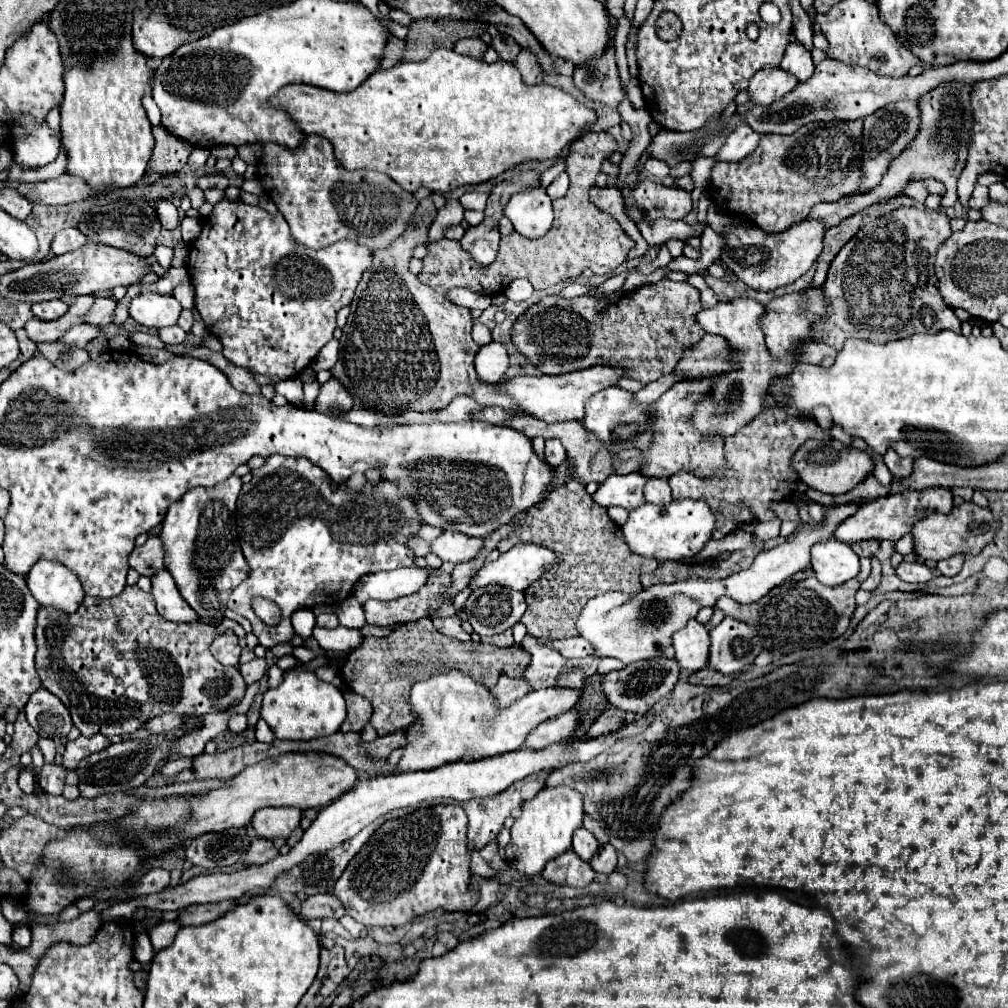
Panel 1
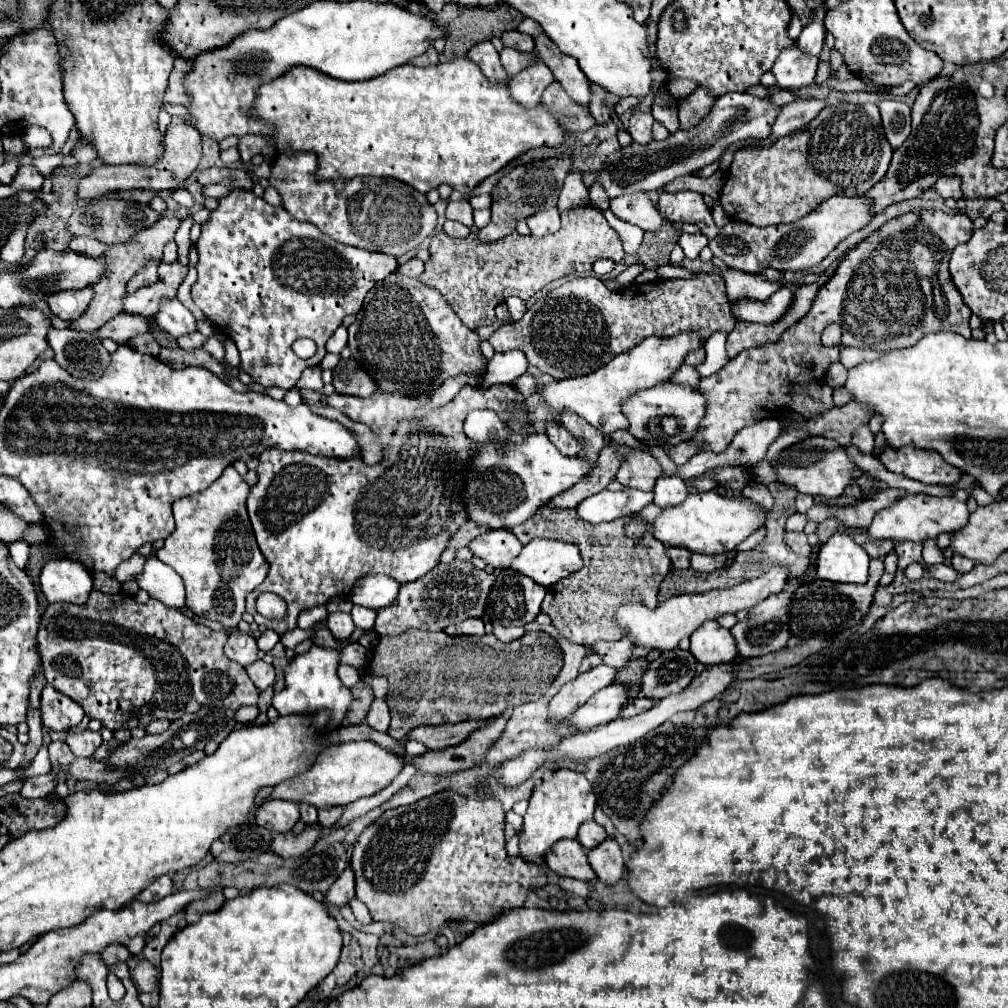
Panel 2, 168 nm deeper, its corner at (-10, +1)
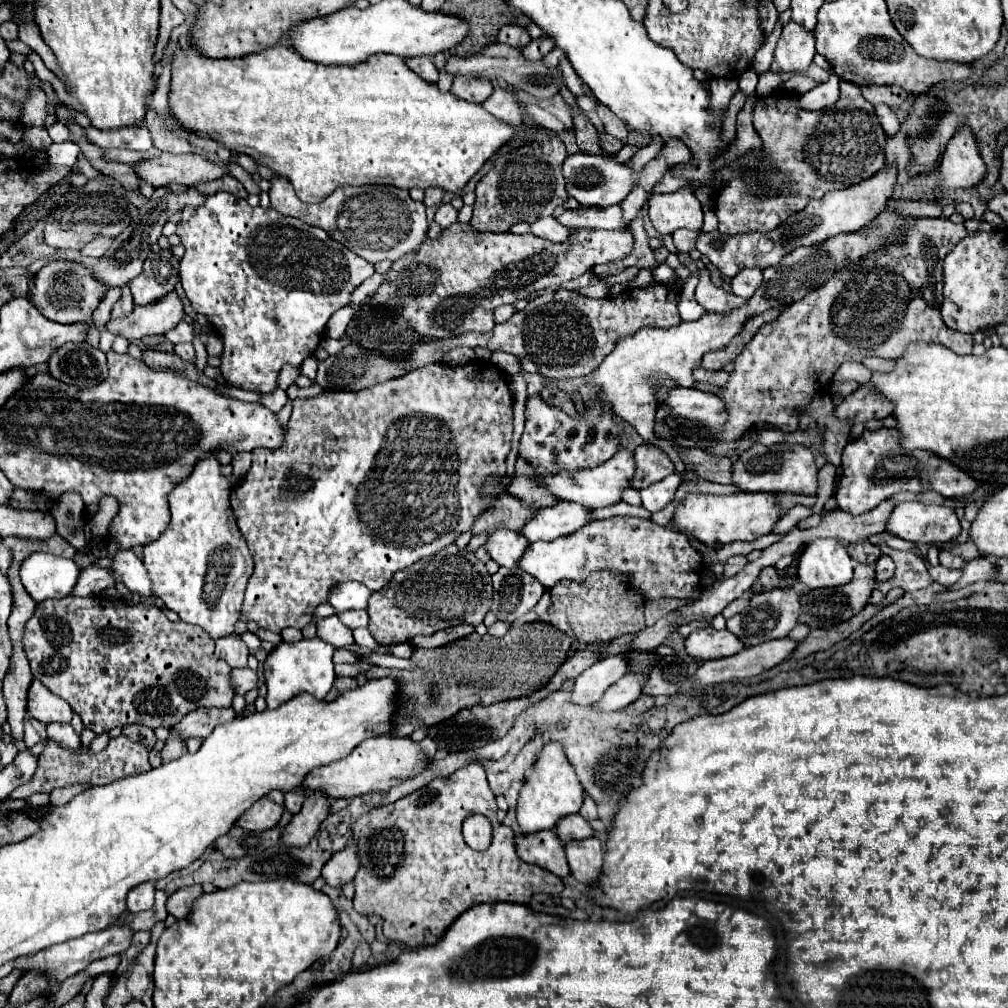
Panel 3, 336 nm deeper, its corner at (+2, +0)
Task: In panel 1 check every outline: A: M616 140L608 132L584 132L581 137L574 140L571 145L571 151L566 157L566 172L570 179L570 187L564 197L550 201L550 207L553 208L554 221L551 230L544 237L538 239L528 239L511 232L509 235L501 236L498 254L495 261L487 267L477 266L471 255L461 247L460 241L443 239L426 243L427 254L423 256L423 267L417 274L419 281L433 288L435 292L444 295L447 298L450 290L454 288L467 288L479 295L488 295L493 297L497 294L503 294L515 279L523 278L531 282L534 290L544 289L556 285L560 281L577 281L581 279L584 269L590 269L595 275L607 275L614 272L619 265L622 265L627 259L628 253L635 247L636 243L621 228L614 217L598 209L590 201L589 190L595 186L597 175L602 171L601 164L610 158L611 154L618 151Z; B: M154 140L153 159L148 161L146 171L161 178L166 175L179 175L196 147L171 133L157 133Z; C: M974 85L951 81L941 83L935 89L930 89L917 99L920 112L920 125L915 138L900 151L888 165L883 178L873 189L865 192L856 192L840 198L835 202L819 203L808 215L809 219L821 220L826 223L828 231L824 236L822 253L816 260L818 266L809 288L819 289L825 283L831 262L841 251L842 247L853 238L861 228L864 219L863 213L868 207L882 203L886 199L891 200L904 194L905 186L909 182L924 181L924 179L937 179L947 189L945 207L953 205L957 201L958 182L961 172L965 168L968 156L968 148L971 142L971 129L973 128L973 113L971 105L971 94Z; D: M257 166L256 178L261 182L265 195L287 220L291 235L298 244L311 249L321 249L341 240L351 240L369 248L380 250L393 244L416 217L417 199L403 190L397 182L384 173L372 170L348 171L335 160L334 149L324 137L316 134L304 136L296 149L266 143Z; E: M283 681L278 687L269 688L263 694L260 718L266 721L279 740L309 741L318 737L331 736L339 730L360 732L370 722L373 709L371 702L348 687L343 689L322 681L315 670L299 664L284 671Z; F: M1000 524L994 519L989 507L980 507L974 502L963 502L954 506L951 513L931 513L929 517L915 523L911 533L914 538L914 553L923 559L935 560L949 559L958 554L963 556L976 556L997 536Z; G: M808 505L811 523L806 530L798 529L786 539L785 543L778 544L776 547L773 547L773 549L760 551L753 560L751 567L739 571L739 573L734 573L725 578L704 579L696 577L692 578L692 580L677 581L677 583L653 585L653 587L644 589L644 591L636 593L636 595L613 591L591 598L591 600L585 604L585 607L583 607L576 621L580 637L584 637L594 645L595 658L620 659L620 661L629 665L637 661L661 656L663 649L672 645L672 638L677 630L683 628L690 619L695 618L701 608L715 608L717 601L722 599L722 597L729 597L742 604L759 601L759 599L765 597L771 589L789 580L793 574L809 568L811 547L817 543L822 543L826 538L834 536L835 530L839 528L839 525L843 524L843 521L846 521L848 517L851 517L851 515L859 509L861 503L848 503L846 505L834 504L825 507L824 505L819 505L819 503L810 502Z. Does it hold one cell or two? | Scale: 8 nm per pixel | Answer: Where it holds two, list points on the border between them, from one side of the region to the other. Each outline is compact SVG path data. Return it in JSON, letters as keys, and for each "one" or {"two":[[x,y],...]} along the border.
{"A":"one","B":"one","C":{"two":[[862,213],[859,211],[852,214],[828,228]]},"D":"one","E":{"two":[[342,689],[341,694],[345,701],[346,716],[340,724],[340,729]]},"F":"one","G":"one"}

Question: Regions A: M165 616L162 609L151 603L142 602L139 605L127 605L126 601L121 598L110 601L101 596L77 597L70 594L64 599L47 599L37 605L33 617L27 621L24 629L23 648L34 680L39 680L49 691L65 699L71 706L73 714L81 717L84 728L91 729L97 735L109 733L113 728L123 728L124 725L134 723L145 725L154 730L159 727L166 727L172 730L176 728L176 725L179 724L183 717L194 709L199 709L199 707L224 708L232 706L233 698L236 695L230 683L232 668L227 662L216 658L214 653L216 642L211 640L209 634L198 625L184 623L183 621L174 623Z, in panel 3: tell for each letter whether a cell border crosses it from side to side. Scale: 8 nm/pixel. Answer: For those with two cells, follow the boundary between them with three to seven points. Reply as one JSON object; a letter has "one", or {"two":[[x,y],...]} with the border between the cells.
{"A":"one"}

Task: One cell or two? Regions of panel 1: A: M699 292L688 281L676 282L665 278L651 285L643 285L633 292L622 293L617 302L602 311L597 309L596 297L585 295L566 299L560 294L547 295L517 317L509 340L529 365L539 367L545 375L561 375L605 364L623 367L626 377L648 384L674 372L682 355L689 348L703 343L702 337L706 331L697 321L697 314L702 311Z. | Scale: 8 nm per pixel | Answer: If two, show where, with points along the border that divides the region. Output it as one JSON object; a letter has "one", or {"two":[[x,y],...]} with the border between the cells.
{"A":"one"}

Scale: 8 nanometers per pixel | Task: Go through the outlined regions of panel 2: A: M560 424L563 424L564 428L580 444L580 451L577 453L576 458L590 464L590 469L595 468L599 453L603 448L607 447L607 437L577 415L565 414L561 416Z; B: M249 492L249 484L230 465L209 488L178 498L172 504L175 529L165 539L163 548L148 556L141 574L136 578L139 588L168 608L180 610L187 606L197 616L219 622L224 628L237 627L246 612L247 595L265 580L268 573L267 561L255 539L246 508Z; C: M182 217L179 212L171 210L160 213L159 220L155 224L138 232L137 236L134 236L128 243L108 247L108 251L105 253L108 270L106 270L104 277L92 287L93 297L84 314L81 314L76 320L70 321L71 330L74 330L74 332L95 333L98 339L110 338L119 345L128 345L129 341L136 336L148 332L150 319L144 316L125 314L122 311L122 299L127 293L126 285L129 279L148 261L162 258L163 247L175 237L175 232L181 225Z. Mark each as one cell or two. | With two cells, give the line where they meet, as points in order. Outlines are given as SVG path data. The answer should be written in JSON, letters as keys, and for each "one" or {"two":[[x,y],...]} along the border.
{"A":"one","B":{"two":[[153,553],[158,559],[166,563],[182,580],[186,605]]},"C":{"two":[[121,312],[114,315],[93,332]]}}

